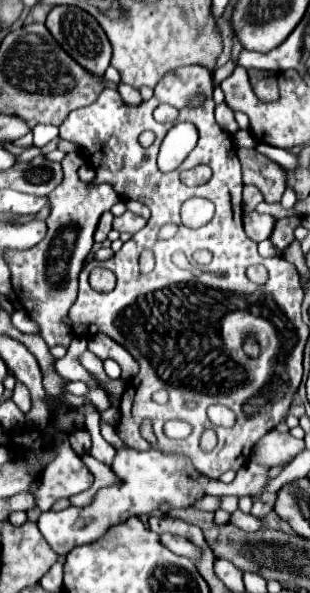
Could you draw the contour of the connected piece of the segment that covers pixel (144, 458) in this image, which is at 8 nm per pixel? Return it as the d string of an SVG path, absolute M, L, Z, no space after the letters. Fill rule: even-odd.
M121 449L111 465L111 469L121 479L121 485L113 485L99 491L97 505L89 507L67 507L63 511L45 511L39 515L37 525L51 549L59 553L69 553L73 547L91 543L107 533L109 527L133 517L145 515L157 509L161 501L169 501L173 507L189 507L193 501L203 499L205 495L249 495L257 497L265 493L269 485L269 467L261 463L249 461L245 467L237 471L233 483L221 483L201 475L185 457L177 455L163 455L159 449L149 451L135 451L135 449Z

